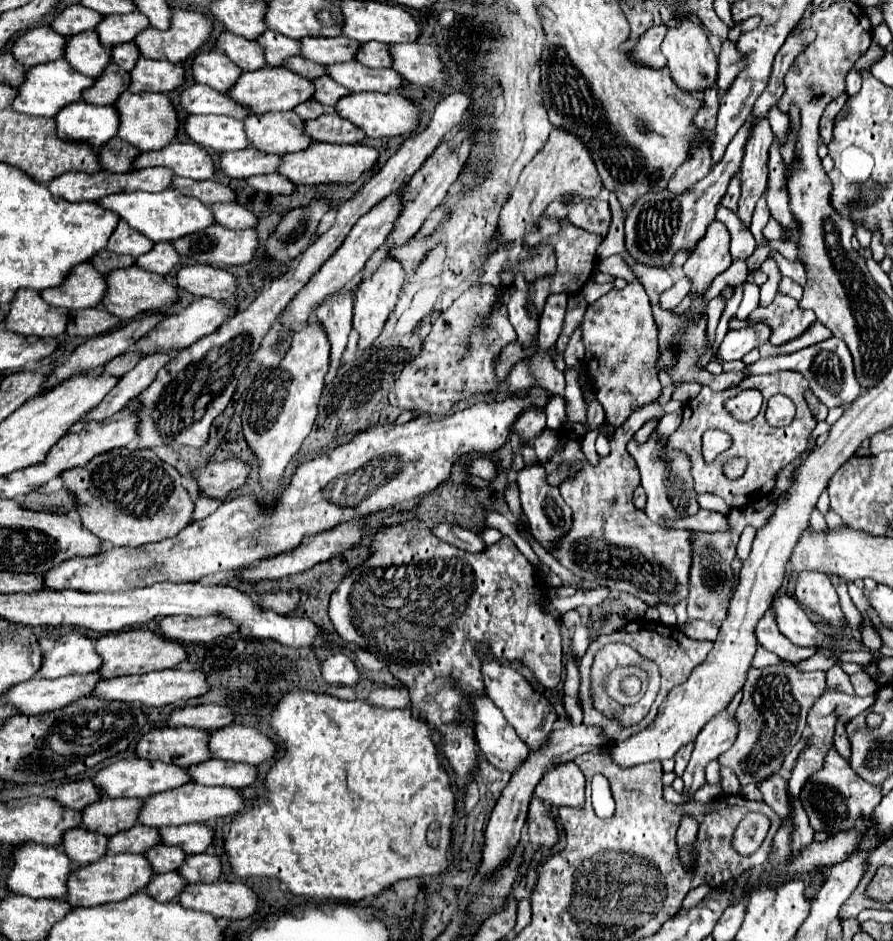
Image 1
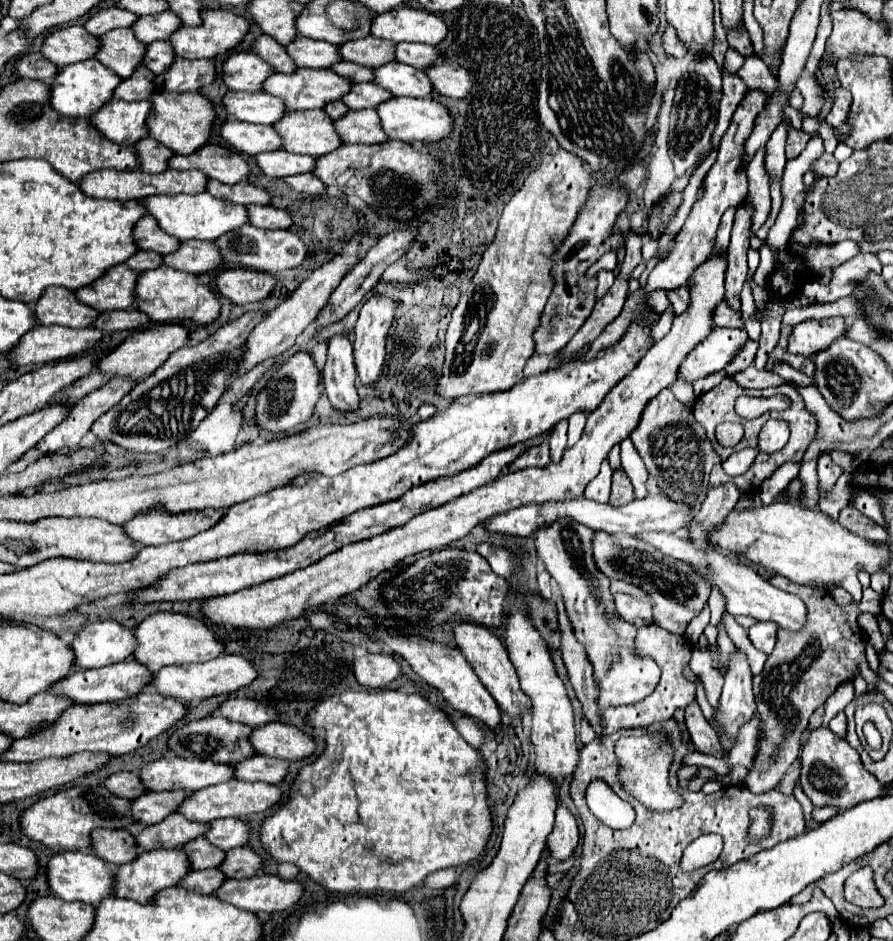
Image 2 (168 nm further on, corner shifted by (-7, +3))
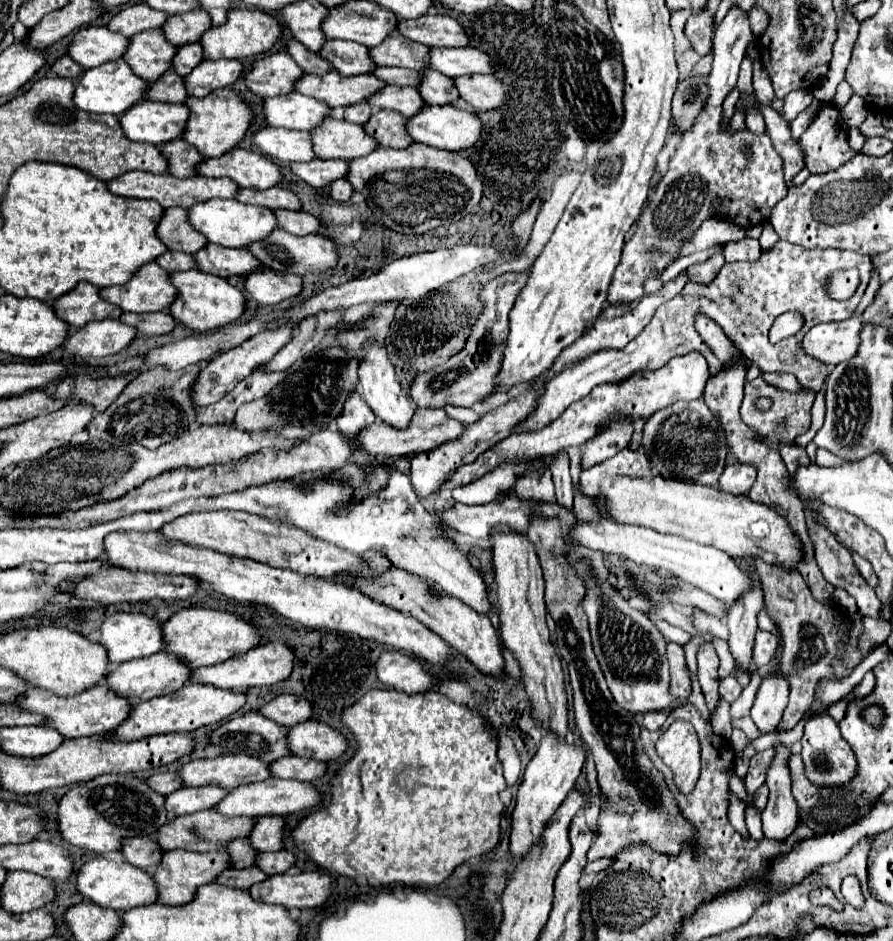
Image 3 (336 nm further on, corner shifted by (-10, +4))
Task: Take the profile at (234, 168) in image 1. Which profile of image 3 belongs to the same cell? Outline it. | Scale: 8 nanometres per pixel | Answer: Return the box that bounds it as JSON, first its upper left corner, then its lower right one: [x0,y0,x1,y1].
[290,159,348,189]

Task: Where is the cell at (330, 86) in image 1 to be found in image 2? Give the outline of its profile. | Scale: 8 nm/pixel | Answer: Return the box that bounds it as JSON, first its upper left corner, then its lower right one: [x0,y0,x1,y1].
[341,82,391,110]

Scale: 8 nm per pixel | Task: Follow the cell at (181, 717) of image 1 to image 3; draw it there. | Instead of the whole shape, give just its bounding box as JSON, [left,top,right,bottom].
[260,695,314,727]

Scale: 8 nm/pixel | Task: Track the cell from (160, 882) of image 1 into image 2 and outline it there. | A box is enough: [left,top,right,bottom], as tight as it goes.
[177,868,225,894]

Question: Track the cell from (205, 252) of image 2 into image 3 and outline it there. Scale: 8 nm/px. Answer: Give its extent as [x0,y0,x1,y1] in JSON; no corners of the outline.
[198,245,262,277]

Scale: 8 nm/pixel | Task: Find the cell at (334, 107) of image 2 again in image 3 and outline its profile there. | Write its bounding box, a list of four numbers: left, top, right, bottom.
[344,103,372,125]

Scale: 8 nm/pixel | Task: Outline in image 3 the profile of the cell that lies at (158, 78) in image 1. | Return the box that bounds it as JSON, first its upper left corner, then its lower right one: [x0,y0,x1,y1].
[186,59,244,97]

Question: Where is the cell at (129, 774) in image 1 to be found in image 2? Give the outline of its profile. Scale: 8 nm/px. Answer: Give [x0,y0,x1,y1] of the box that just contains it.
[137,756,233,792]

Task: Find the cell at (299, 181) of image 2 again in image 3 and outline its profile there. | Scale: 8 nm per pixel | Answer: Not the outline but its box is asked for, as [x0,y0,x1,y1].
[330,179,354,203]

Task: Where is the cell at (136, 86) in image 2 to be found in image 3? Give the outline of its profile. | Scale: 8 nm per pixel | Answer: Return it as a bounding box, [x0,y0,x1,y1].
[146,71,188,103]

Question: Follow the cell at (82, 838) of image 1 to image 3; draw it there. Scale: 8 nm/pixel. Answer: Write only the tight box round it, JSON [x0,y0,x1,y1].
[122,837,164,869]

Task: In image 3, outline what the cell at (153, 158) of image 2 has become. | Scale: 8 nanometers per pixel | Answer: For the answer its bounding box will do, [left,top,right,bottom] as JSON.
[160,141,204,177]

